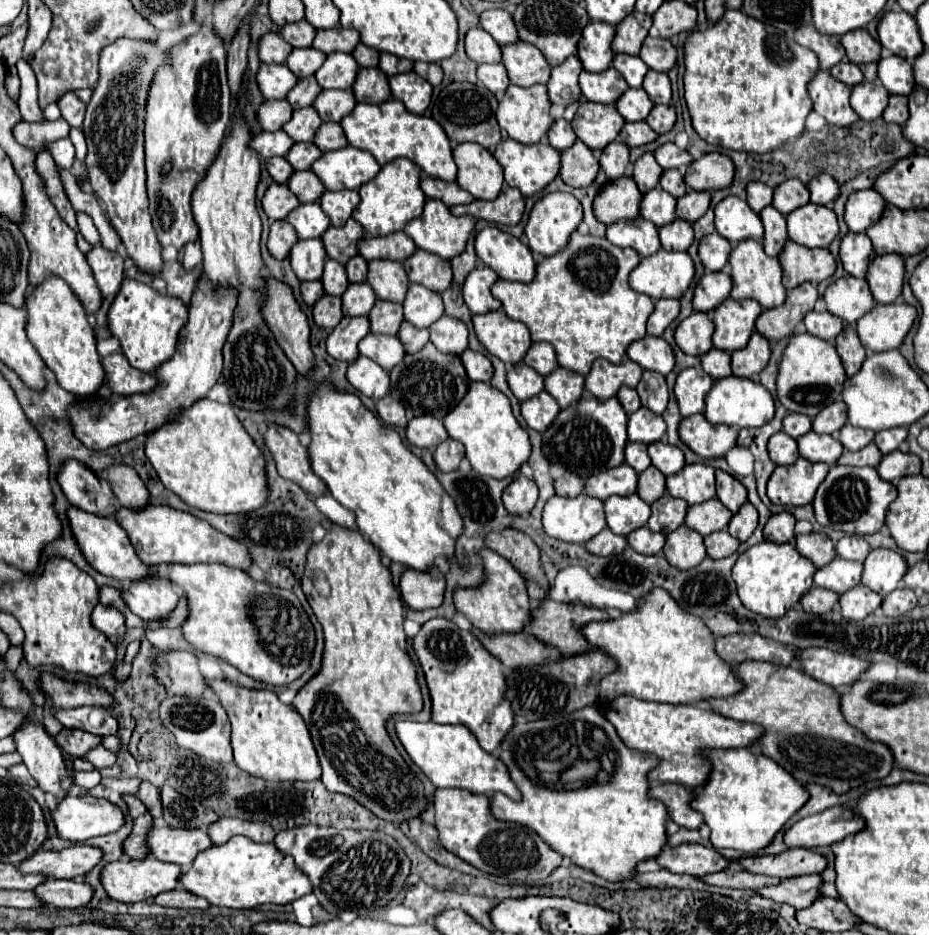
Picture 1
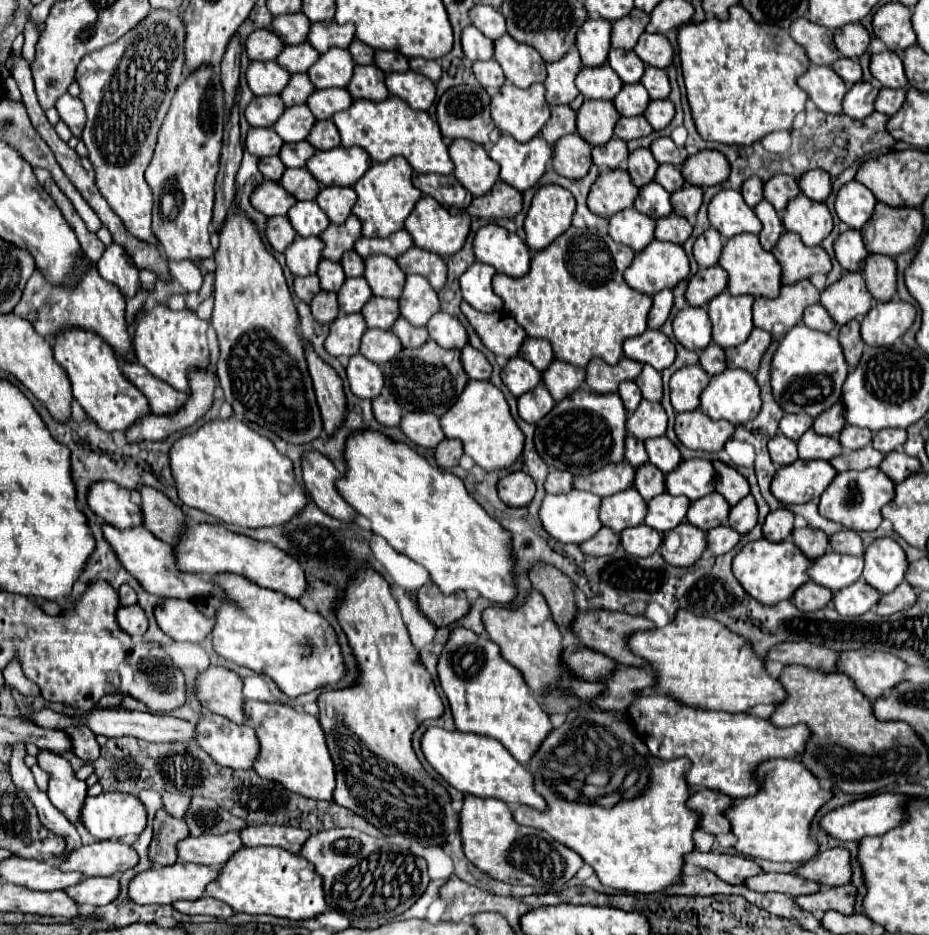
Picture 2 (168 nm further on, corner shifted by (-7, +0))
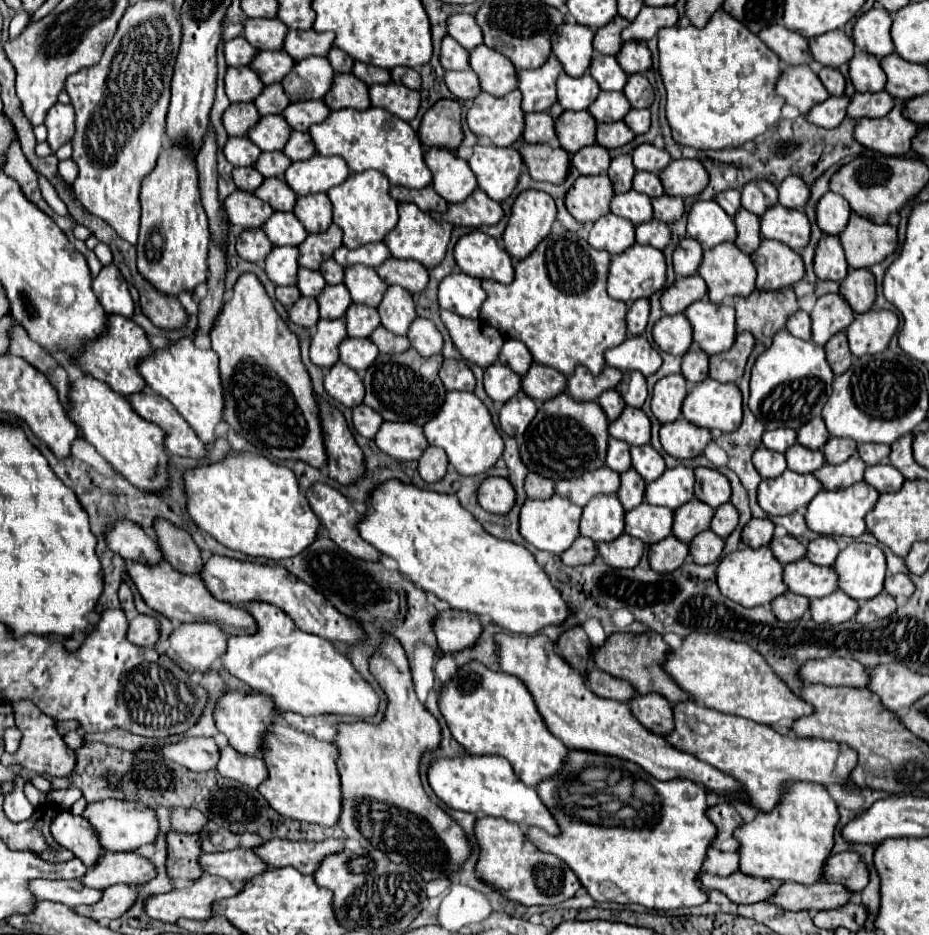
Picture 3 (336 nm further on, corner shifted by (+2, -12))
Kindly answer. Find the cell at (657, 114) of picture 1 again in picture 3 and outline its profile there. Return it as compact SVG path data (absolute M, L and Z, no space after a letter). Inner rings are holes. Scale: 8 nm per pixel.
M631 109L631 111L623 117L623 121L627 123L629 129L633 129L635 135L645 133L645 131L649 129L649 123L651 123L651 119L649 119L649 109Z

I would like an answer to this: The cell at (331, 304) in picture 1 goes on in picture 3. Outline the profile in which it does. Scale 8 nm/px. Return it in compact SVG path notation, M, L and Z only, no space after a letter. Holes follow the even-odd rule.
M299 297L291 309L289 309L289 319L295 323L295 325L301 325L301 327L315 327L315 323L319 321L319 307L315 303L313 297Z

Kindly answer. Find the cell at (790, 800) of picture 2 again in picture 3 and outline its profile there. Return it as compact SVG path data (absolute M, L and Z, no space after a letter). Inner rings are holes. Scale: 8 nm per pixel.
M787 783L779 805L769 813L759 813L751 823L735 831L741 843L741 871L751 877L795 881L813 885L823 881L823 869L835 845L839 811L823 785Z

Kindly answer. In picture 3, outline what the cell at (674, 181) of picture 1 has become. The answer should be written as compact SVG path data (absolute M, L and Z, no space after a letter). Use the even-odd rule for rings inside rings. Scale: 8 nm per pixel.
M637 171L633 177L633 189L639 193L645 193L649 197L659 197L663 195L663 187L661 181L655 173L647 173L647 171Z

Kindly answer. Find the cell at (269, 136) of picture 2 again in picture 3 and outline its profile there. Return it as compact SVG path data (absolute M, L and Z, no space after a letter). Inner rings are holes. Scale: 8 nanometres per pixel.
M229 137L223 147L223 155L233 167L253 165L259 153L259 147L255 147L255 143L251 143L247 137Z

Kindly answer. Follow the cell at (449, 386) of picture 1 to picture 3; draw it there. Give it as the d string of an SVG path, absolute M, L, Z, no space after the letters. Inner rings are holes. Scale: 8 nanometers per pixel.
M415 349L397 355L379 355L375 363L367 369L365 383L365 399L363 403L375 409L385 421L415 421L425 425L431 417L439 413L443 405L447 389L439 383L439 367L443 357L435 355L431 359L421 357Z

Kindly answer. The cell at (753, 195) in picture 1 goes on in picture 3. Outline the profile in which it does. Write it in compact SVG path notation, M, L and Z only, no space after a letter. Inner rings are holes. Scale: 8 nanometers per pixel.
M727 189L725 193L723 193L723 191L717 193L717 195L713 197L713 201L717 201L729 217L733 217L735 211L739 211L739 207L741 207L741 199L739 199L739 195L741 195L741 193L739 193L737 189Z

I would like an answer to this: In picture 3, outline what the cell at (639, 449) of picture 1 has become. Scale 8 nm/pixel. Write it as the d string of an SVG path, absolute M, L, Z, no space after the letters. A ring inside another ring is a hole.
M609 437L609 447L607 447L607 459L605 465L617 473L623 473L631 469L631 457L629 457L629 445Z

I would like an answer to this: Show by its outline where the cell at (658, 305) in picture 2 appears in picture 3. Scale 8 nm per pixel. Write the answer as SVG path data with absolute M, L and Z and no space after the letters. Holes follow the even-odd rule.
M635 299L627 309L627 333L629 335L641 335L645 331L649 319L649 301L647 299Z

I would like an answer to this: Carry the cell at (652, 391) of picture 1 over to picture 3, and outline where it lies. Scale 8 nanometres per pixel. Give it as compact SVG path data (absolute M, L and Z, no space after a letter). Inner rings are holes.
M625 371L621 383L619 383L619 387L615 387L615 391L621 393L621 397L625 399L627 405L641 407L647 399L645 377L639 371Z

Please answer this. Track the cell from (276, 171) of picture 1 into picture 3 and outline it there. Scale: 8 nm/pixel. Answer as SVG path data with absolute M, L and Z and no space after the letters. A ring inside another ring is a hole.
M235 167L231 177L237 189L249 191L249 193L253 193L259 187L259 181L263 181L263 175L259 175L259 171L255 171L253 167Z

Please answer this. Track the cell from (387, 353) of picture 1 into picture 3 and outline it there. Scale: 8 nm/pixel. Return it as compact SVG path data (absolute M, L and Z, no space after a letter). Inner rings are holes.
M347 337L339 343L339 361L349 365L359 375L363 375L363 371L375 361L377 355L379 355L379 349L375 347L375 343L371 343L371 339Z

